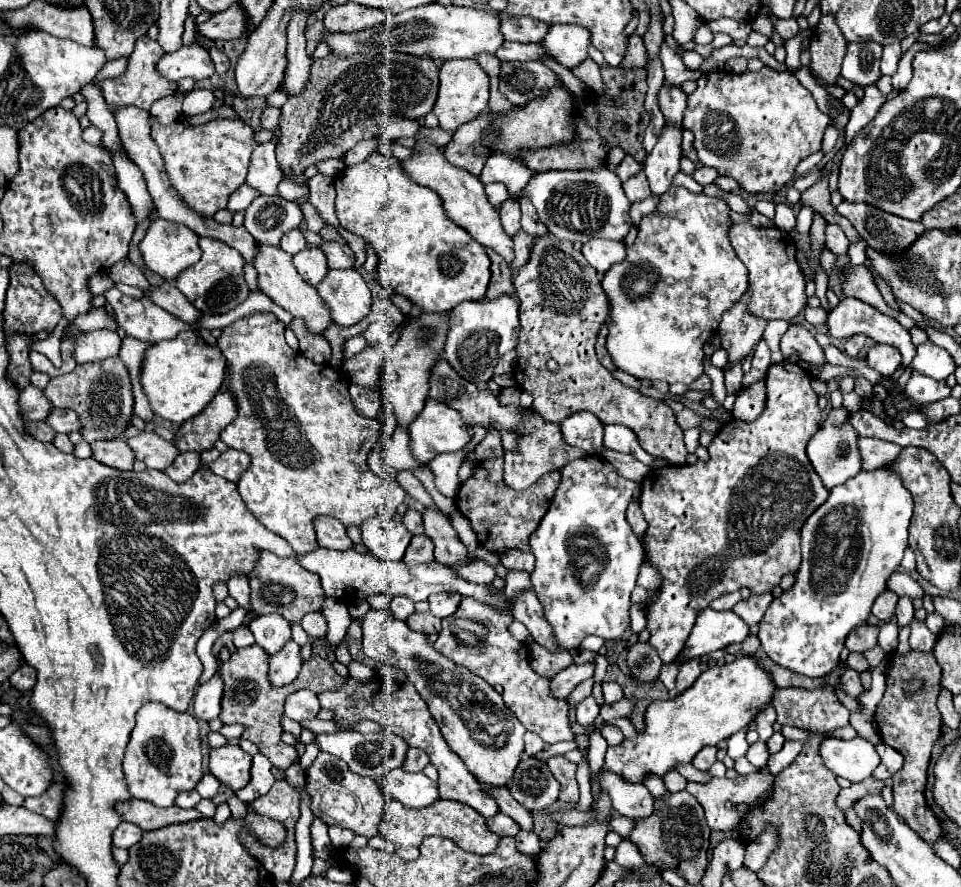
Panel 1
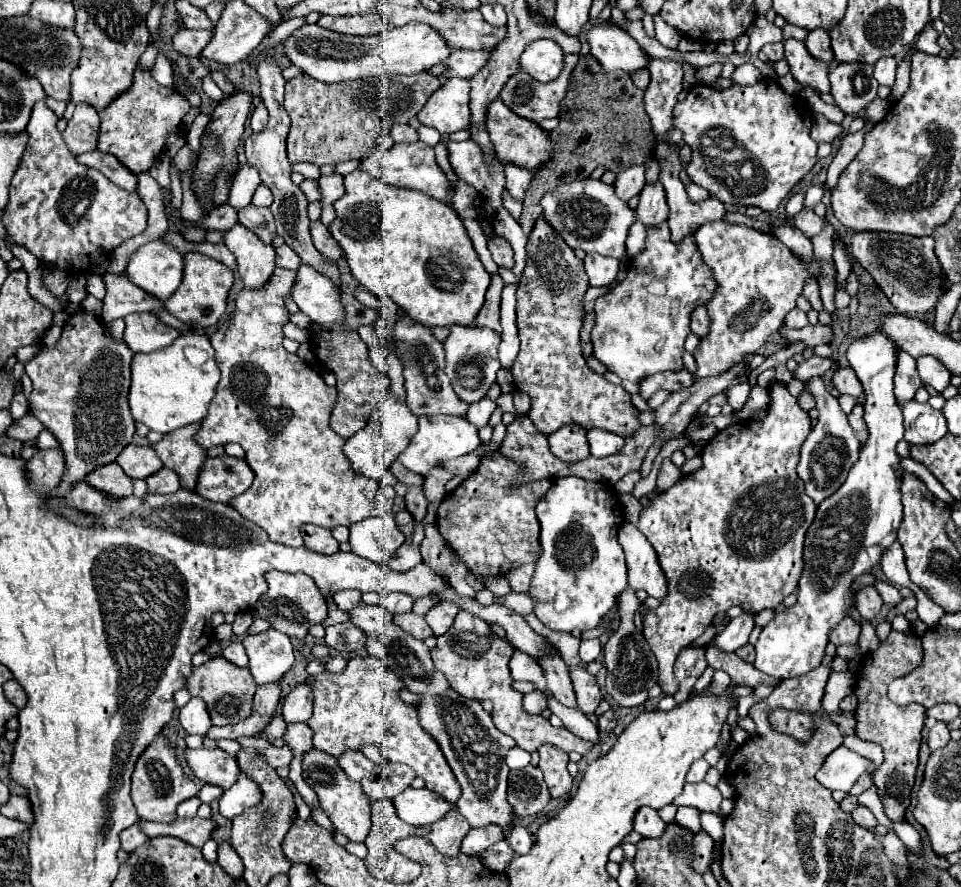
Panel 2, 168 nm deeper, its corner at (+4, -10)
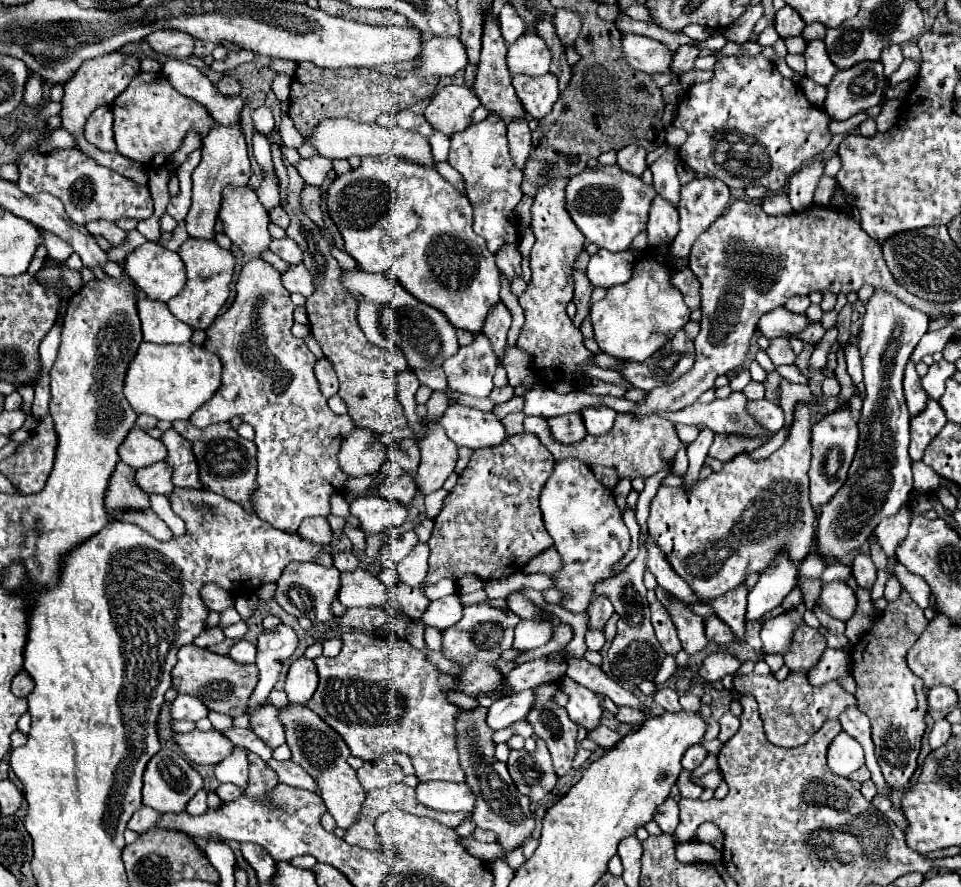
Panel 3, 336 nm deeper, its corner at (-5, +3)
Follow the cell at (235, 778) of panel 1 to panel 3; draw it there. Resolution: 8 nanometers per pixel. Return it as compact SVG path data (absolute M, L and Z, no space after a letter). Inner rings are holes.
M191 730L187 734L175 734L173 740L195 764L219 764L233 750L231 740L227 740L217 730L209 730L209 732Z

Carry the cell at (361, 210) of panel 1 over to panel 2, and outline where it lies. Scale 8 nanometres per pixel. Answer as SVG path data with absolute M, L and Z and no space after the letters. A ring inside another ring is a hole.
M362 169L346 175L344 187L344 197L334 203L336 221L328 231L344 249L352 275L368 291L378 297L392 299L414 321L420 321L426 327L450 327L456 323L472 325L480 307L484 305L490 275L480 263L458 213L442 201L426 197L424 193L410 189L390 189Z

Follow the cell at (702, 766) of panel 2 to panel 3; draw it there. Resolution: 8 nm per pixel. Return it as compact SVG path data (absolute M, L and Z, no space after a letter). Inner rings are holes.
M695 744L695 746L691 746L691 748L687 748L687 752L683 754L683 760L681 760L681 766L685 768L685 770L695 770L703 760L705 760L705 756L707 756L707 750L703 748L703 746L699 746L699 744Z

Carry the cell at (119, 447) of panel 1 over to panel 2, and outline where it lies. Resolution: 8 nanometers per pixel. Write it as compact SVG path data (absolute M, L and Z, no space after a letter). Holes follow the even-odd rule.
M108 463L108 465L96 467L94 471L90 471L86 475L86 481L90 485L94 485L96 489L102 489L104 493L110 493L114 497L116 495L118 497L126 497L126 495L132 493L132 479L116 463Z

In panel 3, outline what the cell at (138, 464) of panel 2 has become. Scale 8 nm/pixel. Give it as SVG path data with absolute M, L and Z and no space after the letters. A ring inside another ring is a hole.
M133 428L119 446L119 458L133 470L161 462L167 456L161 440L151 438L145 430Z

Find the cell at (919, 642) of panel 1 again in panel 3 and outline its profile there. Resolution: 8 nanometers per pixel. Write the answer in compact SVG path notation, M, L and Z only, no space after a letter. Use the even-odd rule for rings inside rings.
M889 576L889 578L887 578L887 584L885 584L885 600L889 602L889 600L899 598L899 592L901 592L899 580L897 580L895 576Z

